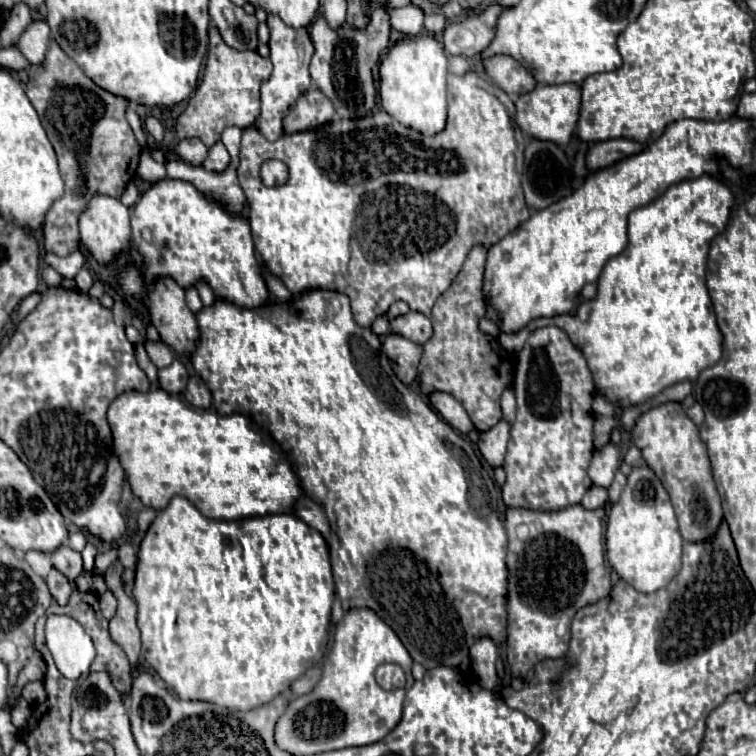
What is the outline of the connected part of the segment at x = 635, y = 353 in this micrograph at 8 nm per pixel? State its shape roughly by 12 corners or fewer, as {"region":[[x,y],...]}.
{"region":[[713,176],[629,214],[629,246],[557,324],[623,406],[721,358],[705,272]]}

